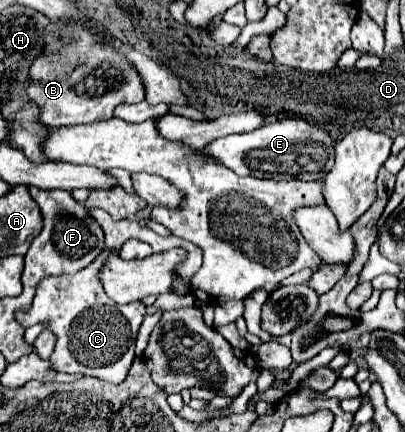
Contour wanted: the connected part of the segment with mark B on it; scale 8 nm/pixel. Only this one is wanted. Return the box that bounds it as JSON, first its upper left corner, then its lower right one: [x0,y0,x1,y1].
[27,23,145,129]

